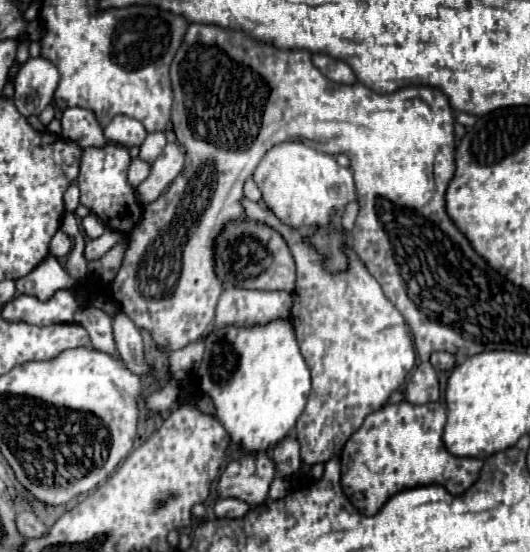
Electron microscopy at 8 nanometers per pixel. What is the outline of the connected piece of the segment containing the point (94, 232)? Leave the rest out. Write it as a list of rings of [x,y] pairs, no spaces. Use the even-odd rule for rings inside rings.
[[[93,214],[83,218],[83,228],[89,238],[99,238],[105,232],[105,224],[101,220],[97,220],[97,216],[93,216]]]

